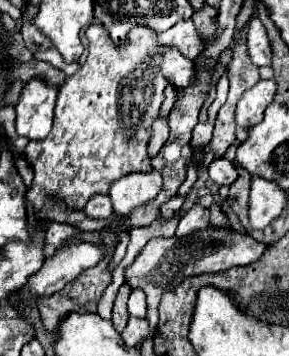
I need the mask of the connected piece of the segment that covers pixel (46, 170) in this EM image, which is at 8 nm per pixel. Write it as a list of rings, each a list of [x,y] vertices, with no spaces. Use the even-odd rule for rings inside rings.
[[[91,24],[87,28],[89,40],[89,56],[85,64],[67,78],[67,82],[59,88],[57,104],[55,104],[55,122],[45,140],[27,144],[27,162],[31,164],[35,178],[31,188],[25,194],[27,204],[33,206],[33,212],[39,212],[43,204],[51,198],[65,202],[73,210],[83,210],[93,194],[107,194],[109,186],[133,172],[151,172],[151,158],[147,154],[149,134],[153,120],[159,114],[163,104],[163,90],[167,86],[165,76],[161,74],[161,54],[157,44],[157,34],[145,26],[137,26],[129,32],[131,46],[125,50],[115,48],[109,34],[101,24]]]

